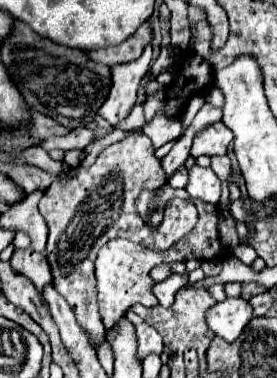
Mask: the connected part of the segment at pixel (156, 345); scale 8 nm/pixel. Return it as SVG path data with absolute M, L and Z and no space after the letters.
M128 312L126 314L126 318L134 324L134 328L136 328L136 336L138 336L138 354L136 354L136 358L138 358L138 362L142 362L148 354L162 354L162 348L164 348L164 344L162 344L162 338L160 338L160 334L152 328L152 326L148 326L138 314L134 314L134 312Z

